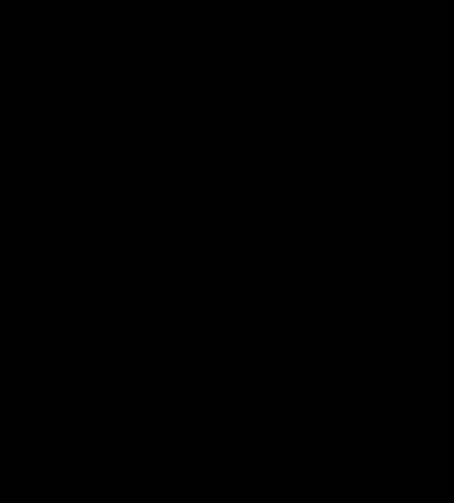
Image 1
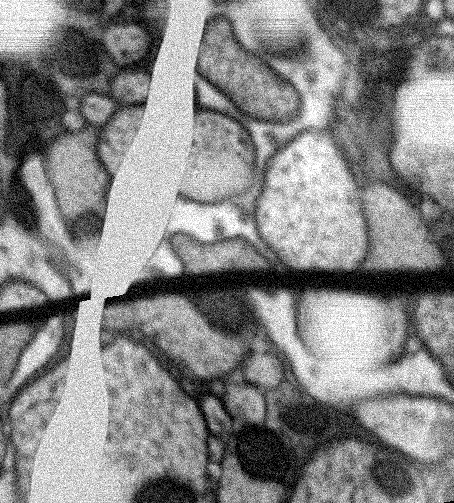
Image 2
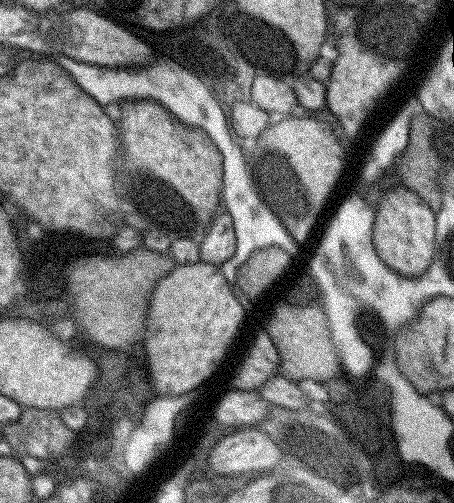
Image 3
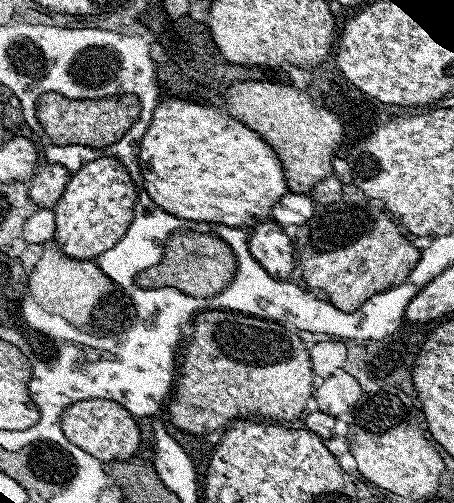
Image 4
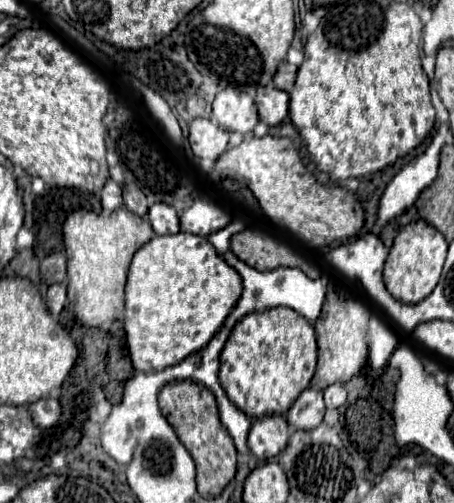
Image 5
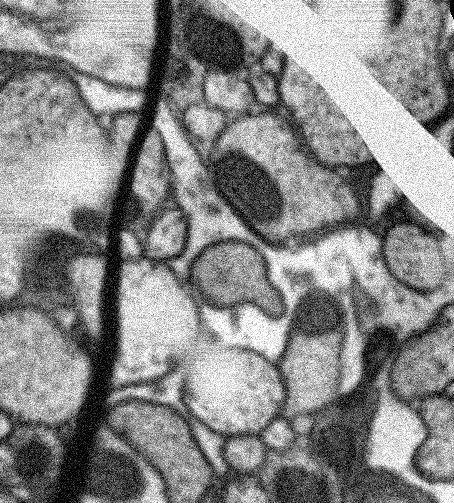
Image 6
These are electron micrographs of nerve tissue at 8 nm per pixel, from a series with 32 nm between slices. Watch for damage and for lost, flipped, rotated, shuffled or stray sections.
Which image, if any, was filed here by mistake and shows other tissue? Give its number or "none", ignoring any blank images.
none

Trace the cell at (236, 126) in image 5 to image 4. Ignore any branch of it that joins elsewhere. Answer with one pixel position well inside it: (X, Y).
(343, 393)

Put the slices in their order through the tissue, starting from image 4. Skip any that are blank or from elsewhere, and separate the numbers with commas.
4, 6, 2, 3, 5

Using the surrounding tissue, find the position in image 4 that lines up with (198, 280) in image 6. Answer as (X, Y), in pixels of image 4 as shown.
(210, 235)

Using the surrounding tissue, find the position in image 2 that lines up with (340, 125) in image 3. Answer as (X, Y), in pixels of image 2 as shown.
(178, 381)

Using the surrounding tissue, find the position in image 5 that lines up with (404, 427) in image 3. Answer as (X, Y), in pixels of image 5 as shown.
(406, 409)

